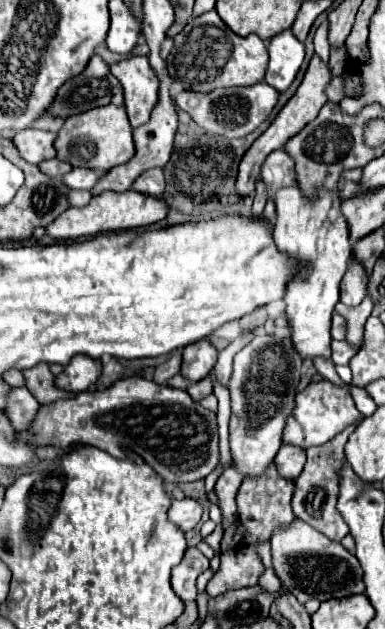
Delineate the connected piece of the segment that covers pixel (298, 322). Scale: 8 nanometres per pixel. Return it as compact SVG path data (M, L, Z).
M298 186L286 188L278 192L276 202L276 224L274 224L274 242L278 246L278 250L282 250L282 254L286 254L296 270L296 278L292 278L286 284L286 318L288 318L288 326L292 330L290 340L294 344L294 350L300 354L302 360L314 360L314 358L326 358L330 360L330 326L332 326L332 314L334 308L338 304L338 286L340 280L344 276L344 272L348 270L350 264L350 254L352 254L352 244L348 240L346 234L346 220L342 218L342 214L338 214L338 206L340 206L340 198L338 194L334 198L330 198L330 194L322 194L322 198L318 198L318 202L306 202L306 198L302 198L302 192Z

